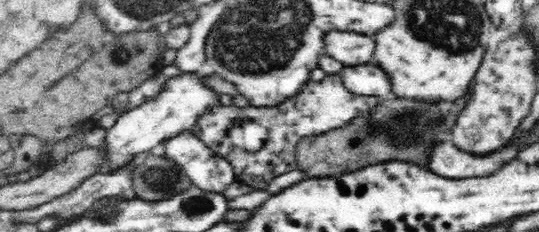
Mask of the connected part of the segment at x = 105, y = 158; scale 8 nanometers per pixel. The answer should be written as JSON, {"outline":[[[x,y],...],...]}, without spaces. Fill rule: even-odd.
{"outline":[[[186,73],[172,77],[154,99],[146,101],[144,105],[132,111],[120,114],[116,123],[106,131],[104,144],[98,149],[101,158],[97,163],[97,171],[115,172],[126,168],[166,139],[187,130],[193,131],[192,125],[196,123],[198,116],[202,116],[207,108],[220,104],[218,93],[205,86],[200,79],[201,76],[202,74]]]}

